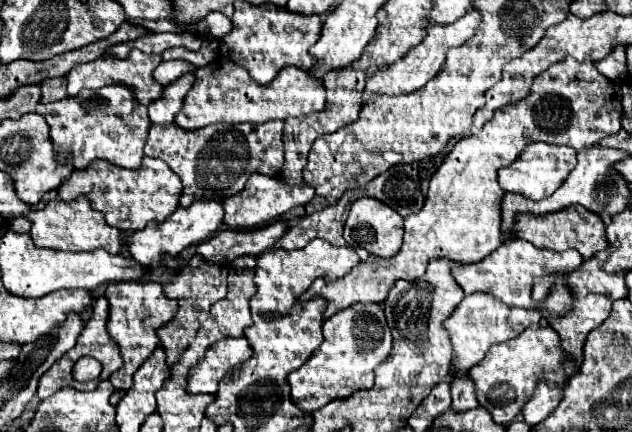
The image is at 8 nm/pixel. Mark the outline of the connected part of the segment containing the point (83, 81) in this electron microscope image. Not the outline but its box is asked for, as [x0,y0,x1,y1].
[66,48,162,106]

